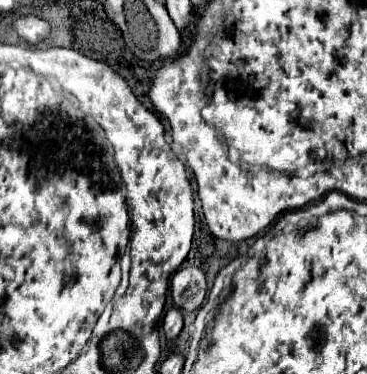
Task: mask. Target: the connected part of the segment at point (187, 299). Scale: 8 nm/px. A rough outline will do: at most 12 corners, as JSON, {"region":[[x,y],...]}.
{"region":[[180,267],[170,279],[174,305],[194,311],[206,299],[206,275]]}

